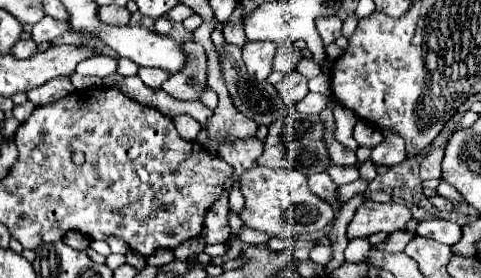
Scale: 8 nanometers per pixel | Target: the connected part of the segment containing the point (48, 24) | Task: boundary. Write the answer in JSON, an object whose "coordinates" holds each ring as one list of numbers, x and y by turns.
{"coordinates":[[45,17,43,21,39,21,33,29,31,29,31,39,39,45,39,43,45,43,45,41,51,41,53,37,61,35,67,31,67,25,61,23,61,21,55,21,51,17]]}

